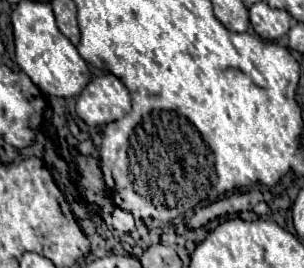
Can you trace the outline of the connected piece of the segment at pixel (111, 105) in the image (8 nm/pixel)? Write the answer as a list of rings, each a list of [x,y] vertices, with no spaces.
[[[112,73],[94,77],[76,101],[76,113],[88,125],[106,125],[130,113],[132,99],[126,85]]]

